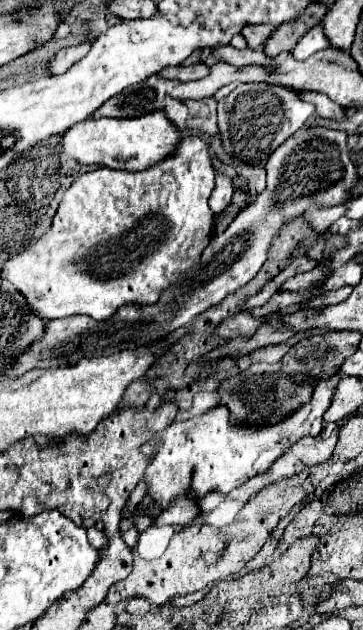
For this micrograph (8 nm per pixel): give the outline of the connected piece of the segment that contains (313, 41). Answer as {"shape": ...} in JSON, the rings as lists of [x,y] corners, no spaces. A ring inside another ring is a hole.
{"shape":[[[316,25],[316,27],[312,27],[312,29],[296,43],[296,47],[292,49],[292,55],[294,55],[296,59],[308,59],[310,55],[314,55],[316,51],[320,51],[320,49],[324,49],[324,47],[330,47],[330,41],[328,41],[328,37],[324,35],[324,27],[322,27],[322,25]]]}

